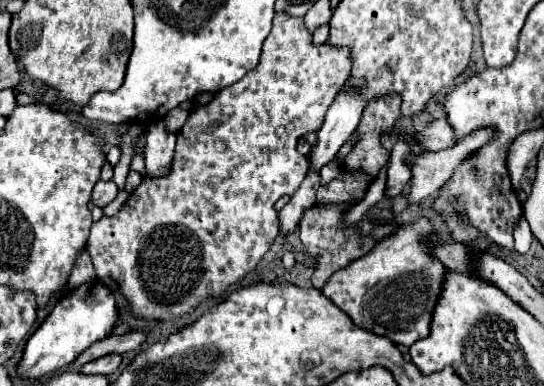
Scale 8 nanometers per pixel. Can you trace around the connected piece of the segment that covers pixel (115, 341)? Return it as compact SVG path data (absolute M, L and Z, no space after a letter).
M136 330L136 332L128 332L128 334L124 334L124 336L114 336L114 334L112 334L112 336L108 336L108 338L100 340L100 342L96 342L96 344L92 344L88 350L84 350L84 352L76 358L74 366L76 366L76 370L78 370L80 366L84 366L84 364L88 364L88 362L92 362L92 360L96 360L96 358L102 358L102 356L106 356L106 354L126 354L126 352L132 352L132 350L136 350L142 342L146 342L148 336L150 336L150 330Z

